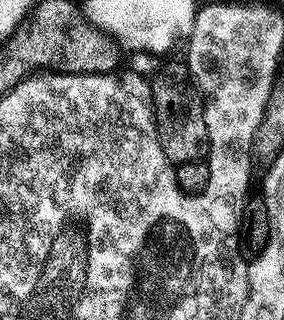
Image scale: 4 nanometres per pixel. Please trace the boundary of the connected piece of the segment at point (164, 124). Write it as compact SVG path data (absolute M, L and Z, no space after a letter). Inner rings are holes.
M180 61L180 63L170 63L167 67L160 68L155 73L154 79L152 78L150 92L154 102L154 120L158 126L158 136L160 137L160 145L164 149L164 157L168 157L168 161L175 165L201 160L207 154L210 145L208 129L206 128L206 105L199 88L194 79L191 78L187 64Z

